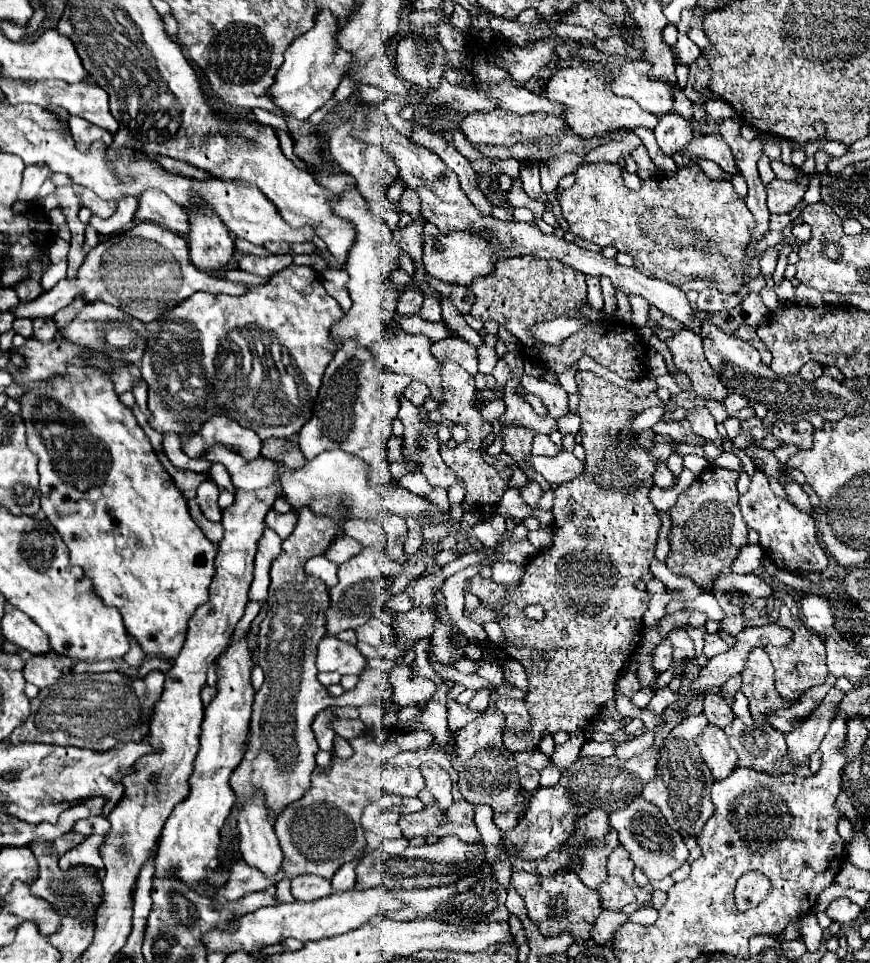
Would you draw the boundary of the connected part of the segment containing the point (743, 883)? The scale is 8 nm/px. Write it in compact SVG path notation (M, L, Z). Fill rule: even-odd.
M746 872L746 876L742 876L736 884L734 890L734 898L738 908L754 908L758 906L770 892L772 884L768 882L768 876L764 876L762 872Z

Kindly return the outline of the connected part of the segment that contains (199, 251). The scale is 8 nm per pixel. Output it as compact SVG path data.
M194 210L190 216L190 258L194 266L204 272L218 272L226 268L234 254L234 240L230 232L210 210Z

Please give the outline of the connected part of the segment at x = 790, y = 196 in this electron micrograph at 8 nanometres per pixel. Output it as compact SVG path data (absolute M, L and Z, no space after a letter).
M802 176L800 182L784 182L774 178L772 182L766 184L766 194L768 194L768 210L772 214L786 214L790 212L796 204L800 204L804 192L808 188L808 176Z

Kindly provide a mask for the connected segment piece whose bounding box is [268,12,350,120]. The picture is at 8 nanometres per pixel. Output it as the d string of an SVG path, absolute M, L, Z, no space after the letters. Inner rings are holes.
M322 12L318 14L314 28L298 36L284 52L284 62L274 74L274 84L268 88L268 96L286 116L306 120L334 96L334 90L342 80L342 64L350 60L346 52L338 52L338 44L334 44L336 32L338 24L334 24L330 12Z

